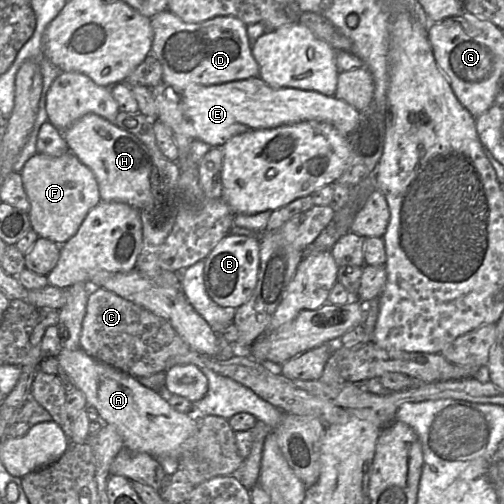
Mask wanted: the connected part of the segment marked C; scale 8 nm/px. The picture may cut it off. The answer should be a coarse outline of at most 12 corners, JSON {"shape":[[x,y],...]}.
{"shape":[[92,287],[80,345],[133,377],[190,351],[168,321]]}

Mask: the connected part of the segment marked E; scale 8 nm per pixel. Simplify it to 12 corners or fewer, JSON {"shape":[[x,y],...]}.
{"shape":[[259,76],[181,93],[196,139],[316,120],[349,136],[359,111]]}

